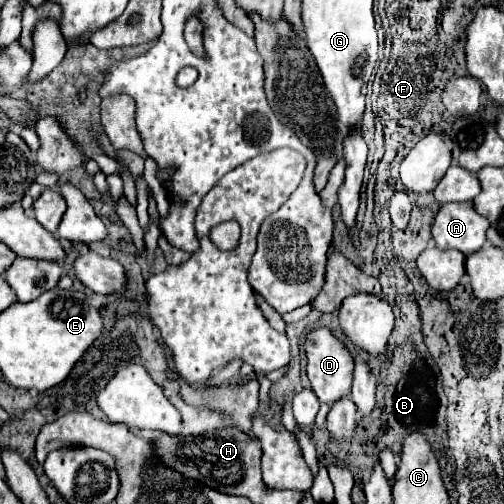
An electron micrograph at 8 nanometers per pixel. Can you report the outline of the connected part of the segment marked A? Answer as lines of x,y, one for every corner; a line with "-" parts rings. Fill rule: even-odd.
467,201
441,205
431,233
439,249
457,249
465,255
471,255
487,241
487,229
487,219
475,211
471,201

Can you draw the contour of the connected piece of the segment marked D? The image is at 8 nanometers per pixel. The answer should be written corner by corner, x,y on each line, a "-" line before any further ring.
317,327
305,337
305,357
307,357
307,377
321,403
335,403
343,395
349,395
353,383
353,355
347,345
337,339
329,327

